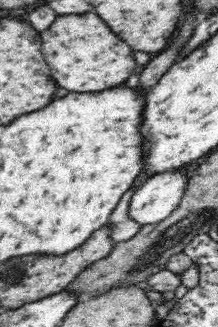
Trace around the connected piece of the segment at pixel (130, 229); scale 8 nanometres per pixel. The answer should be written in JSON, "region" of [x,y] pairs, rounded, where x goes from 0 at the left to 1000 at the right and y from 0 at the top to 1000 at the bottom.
{"region":[[[606,566],[601,578],[587,578],[560,596],[555,615],[546,615],[537,633],[528,633],[518,651],[500,661],[495,682],[509,688],[509,725],[532,743],[606,731],[633,716],[651,691],[647,682],[628,682],[615,670],[601,670],[601,657],[592,657],[596,615],[633,575],[633,566]]]}

